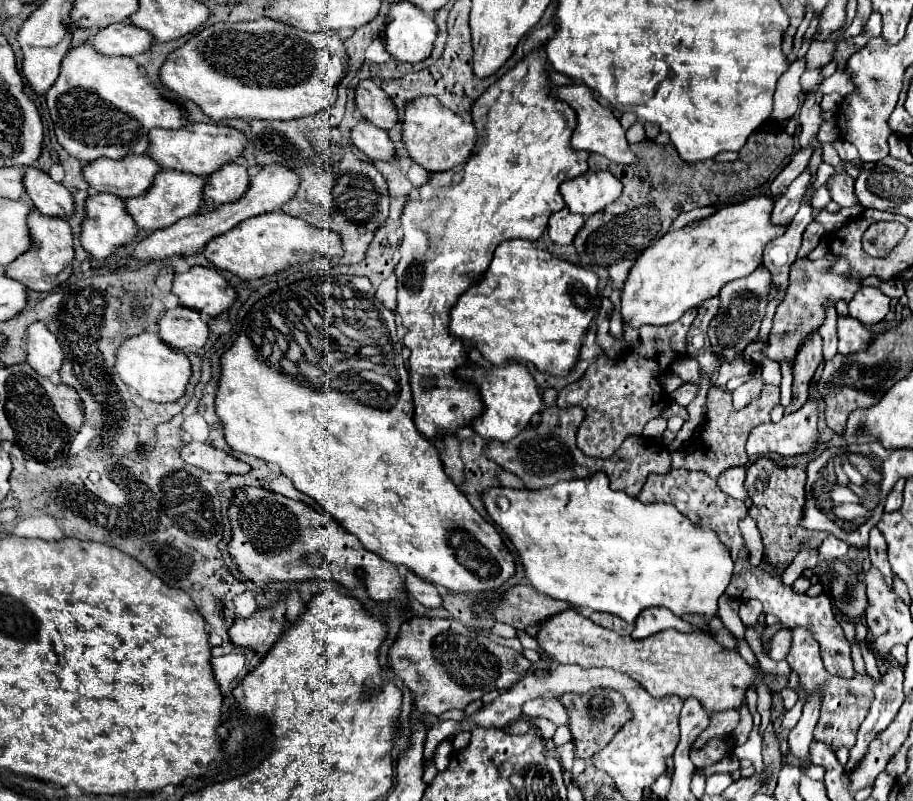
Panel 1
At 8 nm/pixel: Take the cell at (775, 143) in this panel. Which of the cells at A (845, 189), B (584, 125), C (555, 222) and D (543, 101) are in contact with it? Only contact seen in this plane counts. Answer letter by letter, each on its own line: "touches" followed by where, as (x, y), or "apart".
A: apart
B: touches (617, 162)
C: touches (579, 230)
D: touches (587, 161)

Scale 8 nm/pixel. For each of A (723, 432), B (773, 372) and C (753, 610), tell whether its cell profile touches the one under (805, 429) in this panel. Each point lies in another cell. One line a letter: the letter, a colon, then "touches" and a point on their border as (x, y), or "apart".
A: touches (749, 434)
B: apart
C: apart

